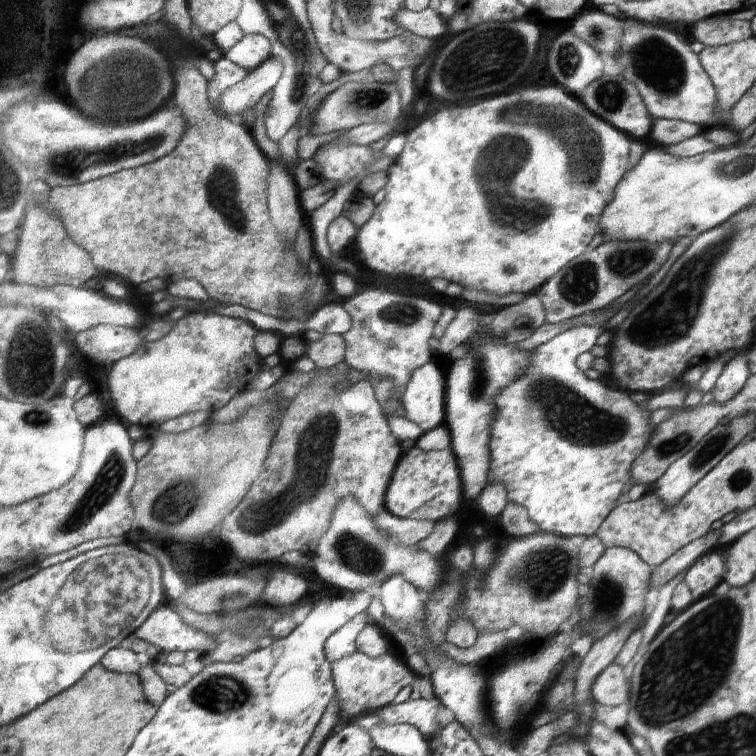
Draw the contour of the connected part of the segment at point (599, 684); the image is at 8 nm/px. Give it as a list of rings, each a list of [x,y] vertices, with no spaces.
[[[615,662],[608,664],[598,678],[594,678],[590,692],[595,703],[608,706],[628,703],[628,694],[631,694],[628,679],[623,667]]]

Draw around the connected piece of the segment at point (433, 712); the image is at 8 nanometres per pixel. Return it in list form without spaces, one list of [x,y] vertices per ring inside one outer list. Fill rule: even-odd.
[[[435,696],[427,700],[404,701],[400,704],[388,704],[386,708],[376,711],[382,726],[389,724],[411,724],[420,729],[420,732],[430,741],[442,730],[438,722],[438,710],[442,702]]]

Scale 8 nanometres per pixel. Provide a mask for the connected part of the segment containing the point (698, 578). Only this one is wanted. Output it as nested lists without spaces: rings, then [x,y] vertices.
[[[718,550],[702,554],[687,568],[684,582],[688,585],[692,600],[700,600],[710,595],[713,590],[726,580],[727,563]]]

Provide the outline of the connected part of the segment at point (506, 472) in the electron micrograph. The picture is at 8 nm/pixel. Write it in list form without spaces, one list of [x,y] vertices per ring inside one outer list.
[[[577,326],[557,334],[552,340],[544,344],[540,344],[535,350],[530,350],[530,366],[526,368],[526,372],[516,378],[514,382],[510,382],[502,392],[498,392],[494,396],[494,406],[496,406],[496,418],[492,422],[490,428],[490,464],[488,464],[488,483],[487,484],[504,484],[507,490],[508,502],[514,502],[518,506],[522,506],[530,520],[534,524],[538,524],[540,531],[552,533],[556,536],[580,536],[592,537],[599,532],[607,516],[614,511],[614,504],[618,500],[618,496],[624,490],[624,484],[628,482],[628,474],[632,474],[635,460],[647,450],[650,443],[650,426],[648,426],[648,412],[638,408],[632,396],[623,390],[614,390],[610,386],[605,385],[605,380],[592,380],[584,372],[576,366],[576,359],[580,354],[588,352],[594,345],[598,336],[602,333],[601,327],[593,326]]]

